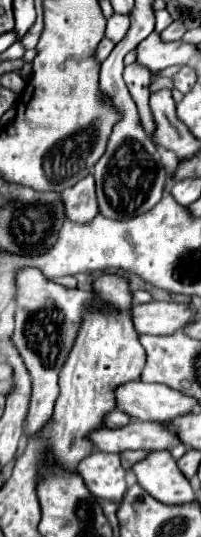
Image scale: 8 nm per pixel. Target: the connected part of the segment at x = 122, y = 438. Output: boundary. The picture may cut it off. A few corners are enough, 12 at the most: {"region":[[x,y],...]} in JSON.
{"region":[[162,423],[94,429],[88,441],[104,453],[172,449],[174,435]]}

